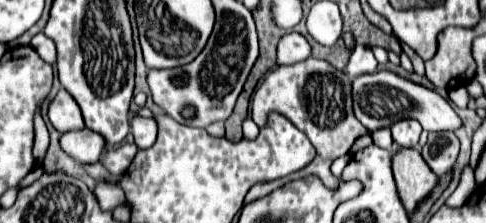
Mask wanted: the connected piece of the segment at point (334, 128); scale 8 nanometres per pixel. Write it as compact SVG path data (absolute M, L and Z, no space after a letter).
M307 58L303 62L291 64L291 66L277 66L275 70L271 70L263 82L257 86L255 98L253 98L253 110L251 110L251 118L253 122L263 128L267 124L267 118L271 112L277 112L281 116L285 116L289 122L293 122L301 132L307 134L307 138L313 142L317 156L313 158L313 162L309 162L305 168L279 178L279 180L271 180L271 182L261 182L255 184L245 202L251 202L255 198L263 198L269 192L281 188L283 184L303 178L307 174L317 174L323 184L329 190L337 190L339 188L339 178L331 174L331 164L335 158L345 156L353 142L365 134L371 134L357 118L353 112L353 96L351 96L351 84L353 80L347 76L347 72L337 70L335 66L331 66L327 60L319 60L319 58Z

